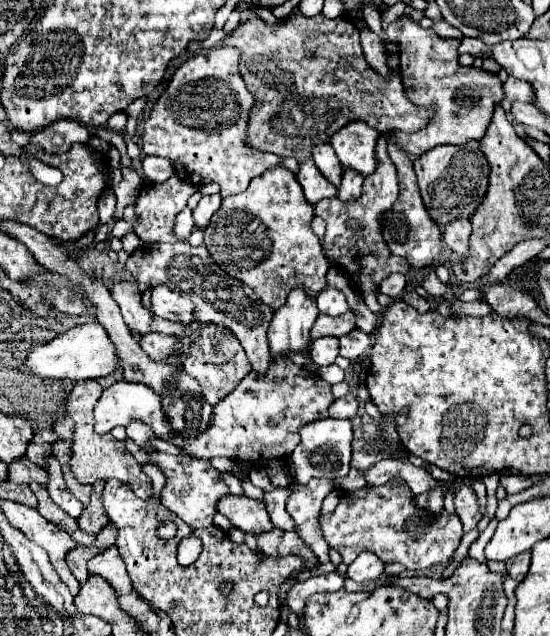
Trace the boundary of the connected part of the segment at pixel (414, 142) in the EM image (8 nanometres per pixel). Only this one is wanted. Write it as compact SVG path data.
M402 16L402 34L398 42L400 52L400 78L410 102L422 108L432 108L434 118L414 134L394 132L394 140L400 150L412 158L426 154L440 144L462 146L472 140L480 140L486 132L496 102L502 102L502 84L498 76L486 70L464 68L458 64L458 40L440 38L434 30L422 28L408 16Z

